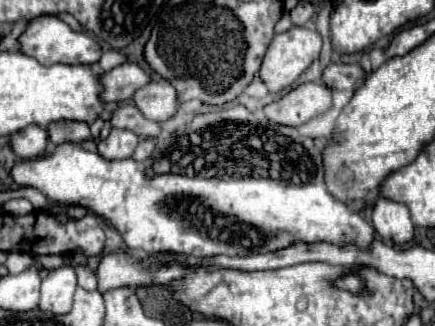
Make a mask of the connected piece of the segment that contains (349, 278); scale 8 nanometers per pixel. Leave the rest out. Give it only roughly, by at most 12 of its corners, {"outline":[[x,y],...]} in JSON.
{"outline":[[345,275],[337,279],[337,287],[351,293],[363,291],[359,275]]}

